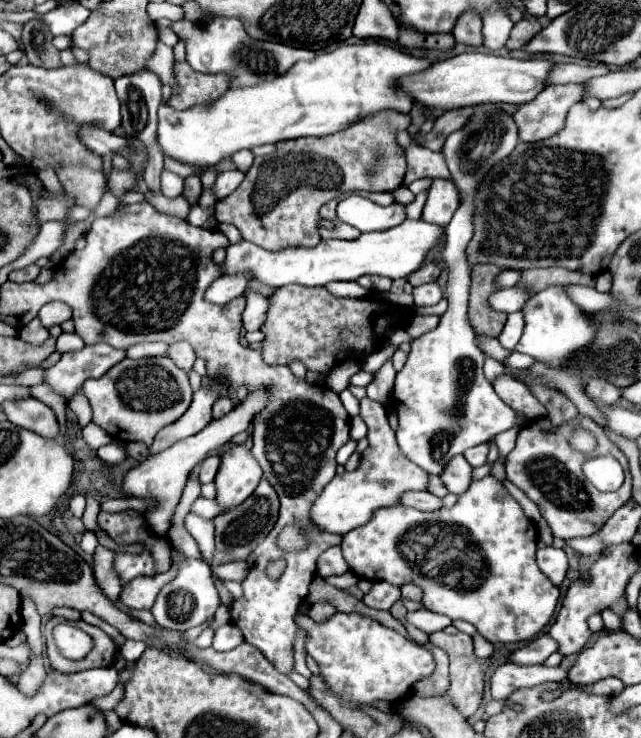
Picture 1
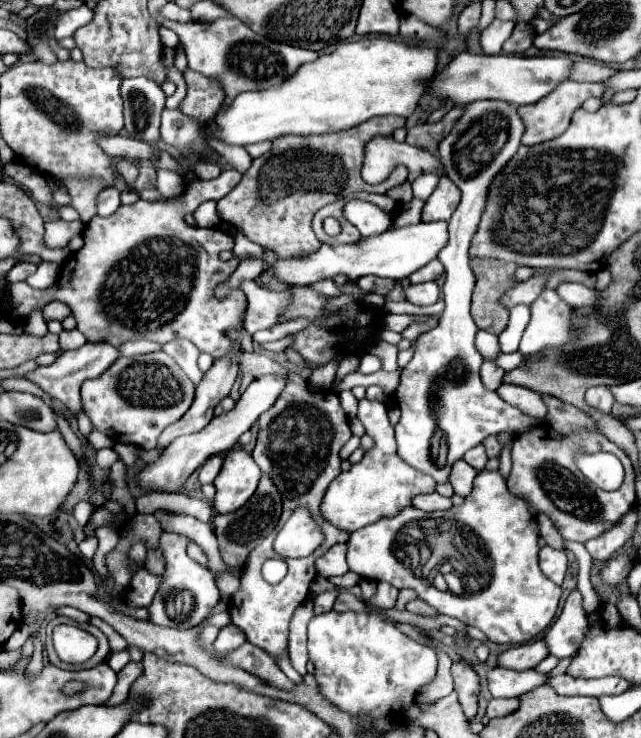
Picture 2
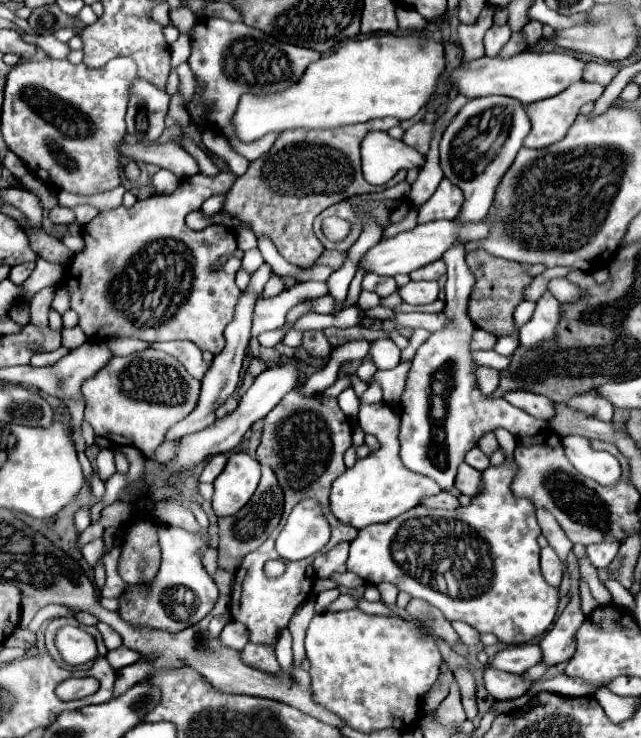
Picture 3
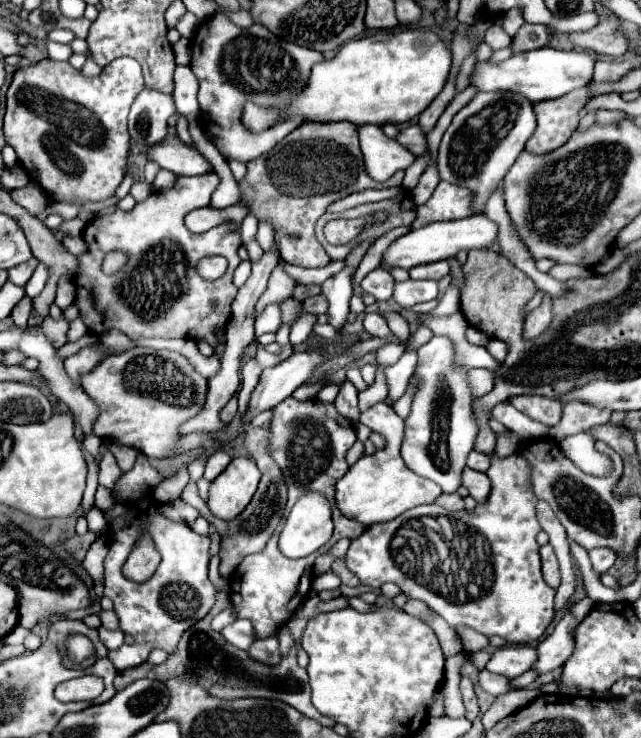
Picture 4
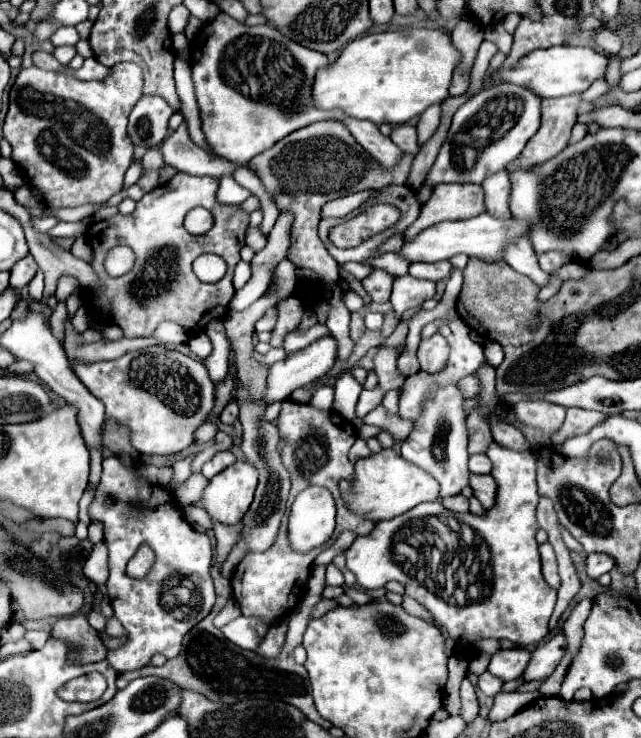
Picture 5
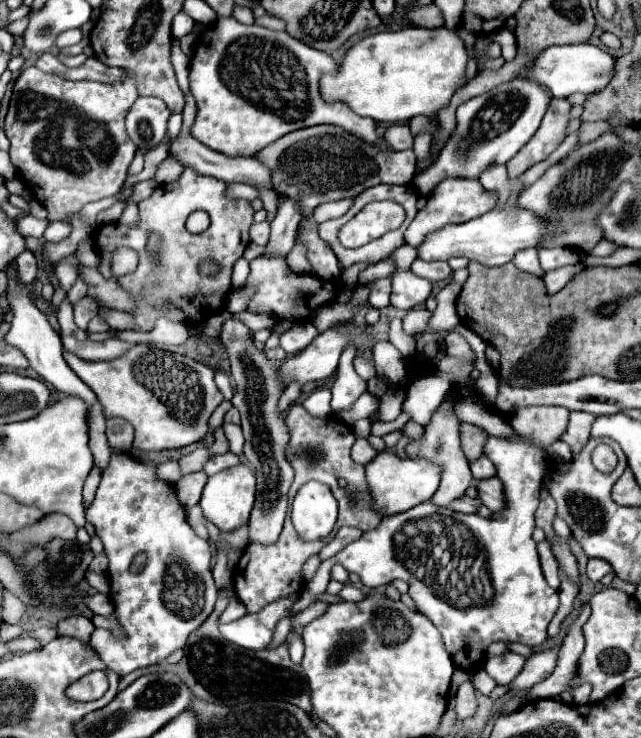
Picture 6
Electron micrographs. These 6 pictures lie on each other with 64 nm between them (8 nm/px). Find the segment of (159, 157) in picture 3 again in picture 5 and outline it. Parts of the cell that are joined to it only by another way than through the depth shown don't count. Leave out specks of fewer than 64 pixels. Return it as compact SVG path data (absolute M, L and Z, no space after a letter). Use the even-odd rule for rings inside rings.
M186 122L178 126L172 136L168 136L162 142L162 158L166 166L172 166L178 172L186 172L192 176L224 176L232 174L238 164L232 164L230 160L224 160L220 156L212 156L206 150L198 148L186 130Z

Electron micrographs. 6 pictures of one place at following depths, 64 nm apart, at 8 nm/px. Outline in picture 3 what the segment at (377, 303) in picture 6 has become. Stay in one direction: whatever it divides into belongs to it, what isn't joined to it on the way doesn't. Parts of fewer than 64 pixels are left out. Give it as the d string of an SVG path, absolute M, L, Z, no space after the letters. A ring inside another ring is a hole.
M366 274L362 280L362 290L372 290L376 292L380 298L390 296L396 290L396 282L388 276L378 276L378 274Z

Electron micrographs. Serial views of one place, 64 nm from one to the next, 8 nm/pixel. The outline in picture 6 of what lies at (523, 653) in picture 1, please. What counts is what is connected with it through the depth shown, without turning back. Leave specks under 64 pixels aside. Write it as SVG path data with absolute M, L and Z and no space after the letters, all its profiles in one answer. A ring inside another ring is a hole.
M504 652L502 656L490 656L484 664L484 670L498 682L498 684L510 684L518 672L522 672L526 658L514 652Z

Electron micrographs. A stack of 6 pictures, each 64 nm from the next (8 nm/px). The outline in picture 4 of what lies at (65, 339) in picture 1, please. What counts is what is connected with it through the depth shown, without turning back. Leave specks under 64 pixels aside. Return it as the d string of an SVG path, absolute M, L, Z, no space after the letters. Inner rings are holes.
M76 318L74 322L70 322L70 330L68 330L68 342L76 342L86 334L86 326L82 324L80 318Z

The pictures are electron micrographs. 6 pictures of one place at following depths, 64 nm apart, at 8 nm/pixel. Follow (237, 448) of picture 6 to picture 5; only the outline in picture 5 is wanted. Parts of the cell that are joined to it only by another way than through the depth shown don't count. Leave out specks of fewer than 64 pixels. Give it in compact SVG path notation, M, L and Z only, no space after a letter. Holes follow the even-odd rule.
M228 374L222 382L216 382L216 404L214 404L212 414L208 414L204 422L216 424L218 430L223 430L233 438L233 445L239 445L242 442L242 438L234 436L233 427L222 424L222 422L220 422L220 416L218 416L218 414L224 410L224 406L230 402L230 398L232 398L232 394L234 394L234 388L236 388L236 380L234 380L232 374Z

